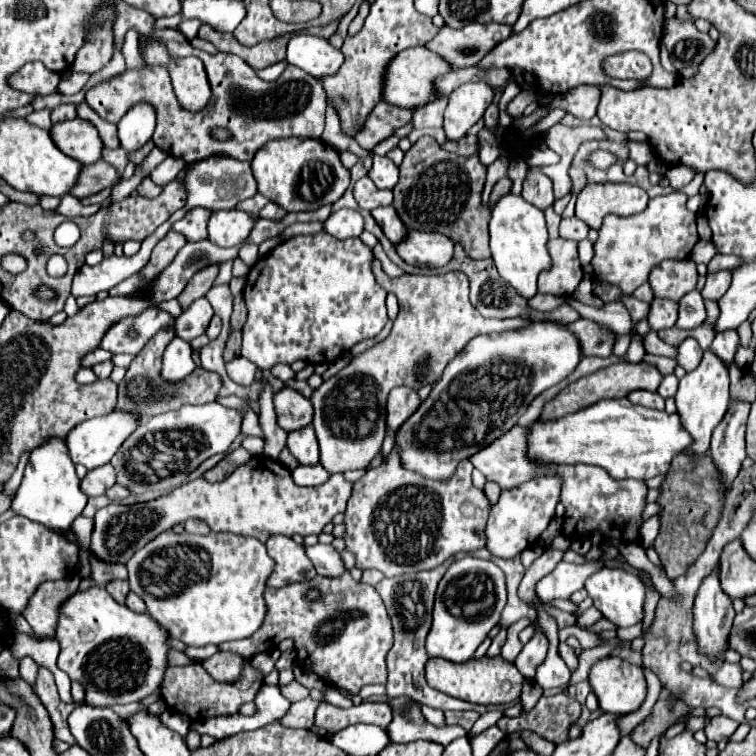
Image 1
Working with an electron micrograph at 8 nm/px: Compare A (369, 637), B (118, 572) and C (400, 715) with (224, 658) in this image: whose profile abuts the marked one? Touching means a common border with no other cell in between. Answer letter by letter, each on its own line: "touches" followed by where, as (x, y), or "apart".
A: touches (235, 652)
B: apart
C: apart

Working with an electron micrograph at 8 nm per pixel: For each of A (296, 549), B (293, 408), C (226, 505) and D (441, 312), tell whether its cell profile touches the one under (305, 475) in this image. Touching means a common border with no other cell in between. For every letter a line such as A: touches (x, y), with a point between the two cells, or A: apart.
A: apart
B: apart
C: touches (306, 486)
D: touches (325, 468)

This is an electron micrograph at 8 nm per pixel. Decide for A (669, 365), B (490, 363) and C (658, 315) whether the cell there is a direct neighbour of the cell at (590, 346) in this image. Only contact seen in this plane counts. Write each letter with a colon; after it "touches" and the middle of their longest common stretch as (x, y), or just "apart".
A: apart
B: touches (576, 338)
C: apart

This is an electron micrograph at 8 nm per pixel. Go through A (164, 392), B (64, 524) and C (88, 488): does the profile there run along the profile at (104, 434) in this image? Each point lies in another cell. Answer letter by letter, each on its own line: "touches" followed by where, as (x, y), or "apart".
A: touches (129, 411)
B: touches (68, 452)
C: touches (99, 467)

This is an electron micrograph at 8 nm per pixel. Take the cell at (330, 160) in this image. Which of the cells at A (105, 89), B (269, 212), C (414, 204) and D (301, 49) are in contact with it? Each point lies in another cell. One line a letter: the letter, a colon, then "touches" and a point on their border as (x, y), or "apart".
A: touches (282, 138)
B: touches (279, 205)
C: apart
D: apart

